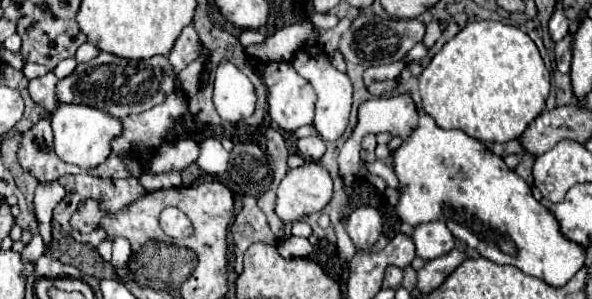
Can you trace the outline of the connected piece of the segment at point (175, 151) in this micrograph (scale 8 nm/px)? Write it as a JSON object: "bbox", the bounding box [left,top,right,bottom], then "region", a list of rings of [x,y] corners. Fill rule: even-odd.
{"bbox":[149,139,199,173],"region":[[[179,139],[173,143],[163,143],[149,161],[149,173],[163,173],[171,169],[185,169],[199,157],[199,145],[193,139]]]}

